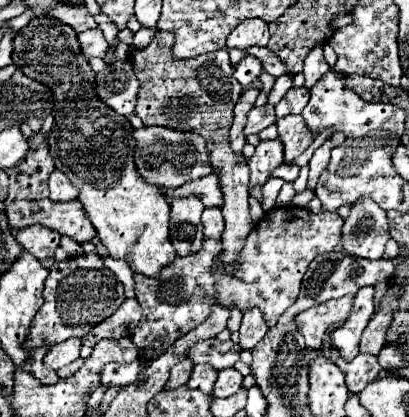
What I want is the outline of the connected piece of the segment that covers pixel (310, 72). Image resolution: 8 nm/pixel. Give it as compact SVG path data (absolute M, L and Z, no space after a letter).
M322 46L320 48L312 48L312 52L304 60L304 70L302 70L302 74L306 76L306 88L312 88L328 70L330 70L330 66L324 60Z

